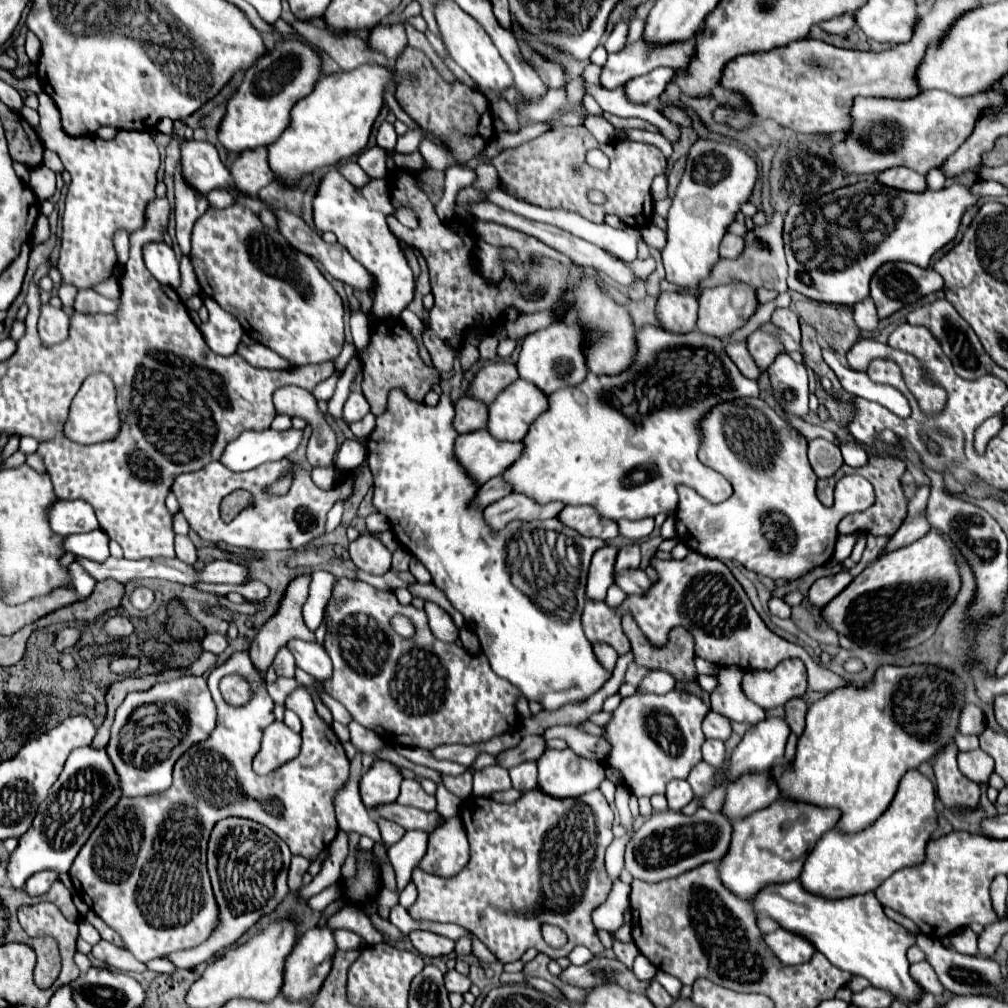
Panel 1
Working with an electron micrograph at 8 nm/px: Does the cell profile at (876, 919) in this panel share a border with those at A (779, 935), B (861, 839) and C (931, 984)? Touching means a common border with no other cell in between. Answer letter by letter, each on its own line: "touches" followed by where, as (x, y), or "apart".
A: touches (800, 937)
B: touches (829, 897)
C: touches (914, 980)

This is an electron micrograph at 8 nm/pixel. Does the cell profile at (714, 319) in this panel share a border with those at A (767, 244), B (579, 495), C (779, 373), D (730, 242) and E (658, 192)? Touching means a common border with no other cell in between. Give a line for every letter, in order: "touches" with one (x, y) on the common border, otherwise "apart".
A: touches (729, 283)
B: touches (708, 334)
C: apart
D: apart
E: apart

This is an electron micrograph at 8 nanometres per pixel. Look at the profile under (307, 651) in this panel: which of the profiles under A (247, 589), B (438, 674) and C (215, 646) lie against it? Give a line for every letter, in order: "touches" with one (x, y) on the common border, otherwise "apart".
A: apart
B: touches (331, 663)
C: apart

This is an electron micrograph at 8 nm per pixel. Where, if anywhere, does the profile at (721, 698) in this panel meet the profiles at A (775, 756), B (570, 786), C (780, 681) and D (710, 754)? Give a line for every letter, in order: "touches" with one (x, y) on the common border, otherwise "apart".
A: touches (759, 721)
B: apart
C: touches (747, 697)
D: apart

